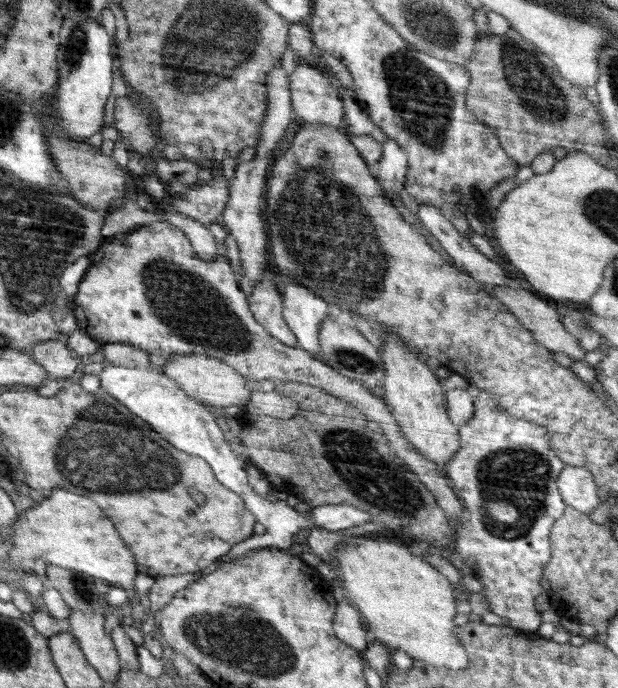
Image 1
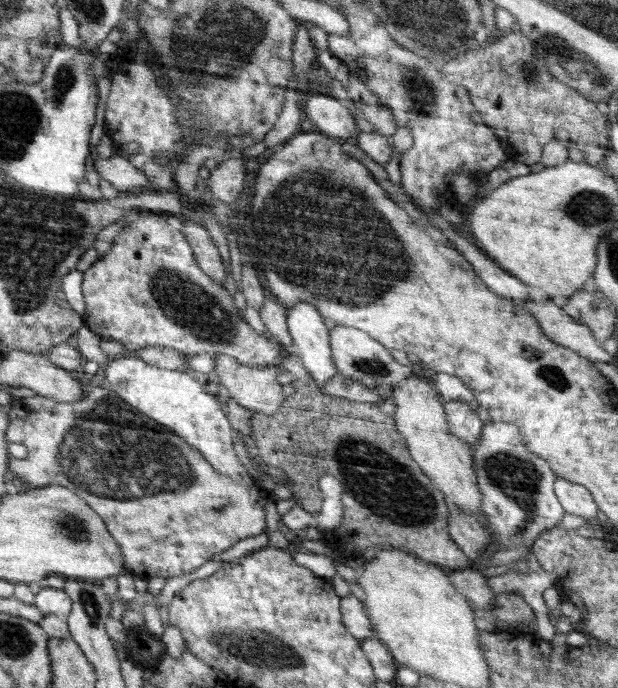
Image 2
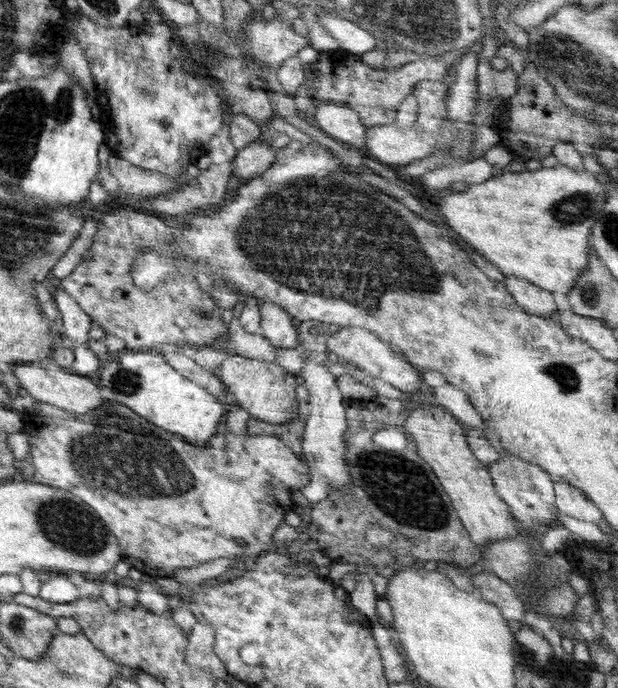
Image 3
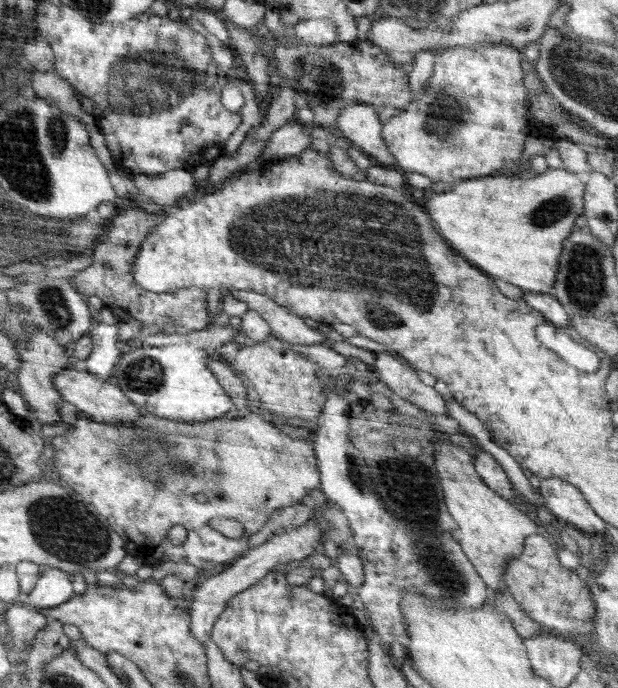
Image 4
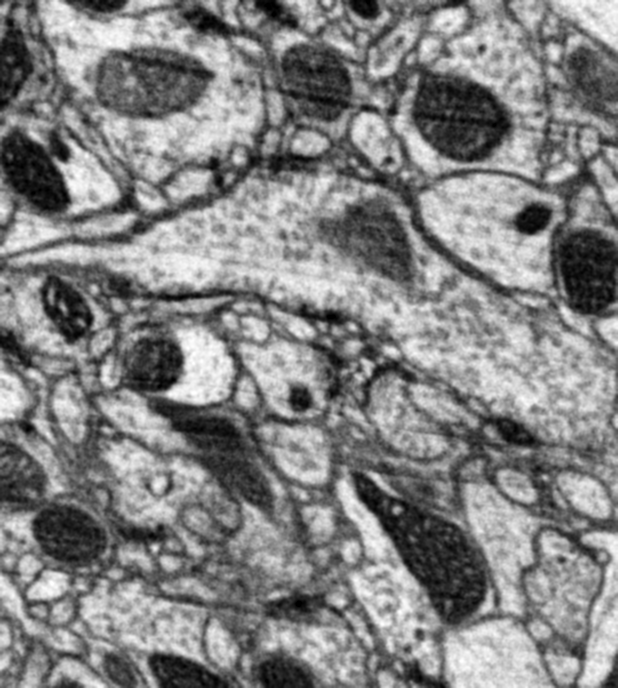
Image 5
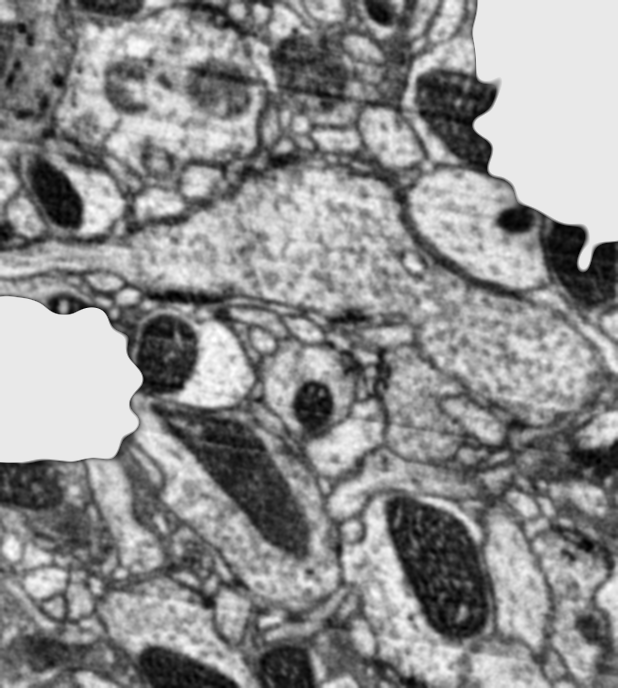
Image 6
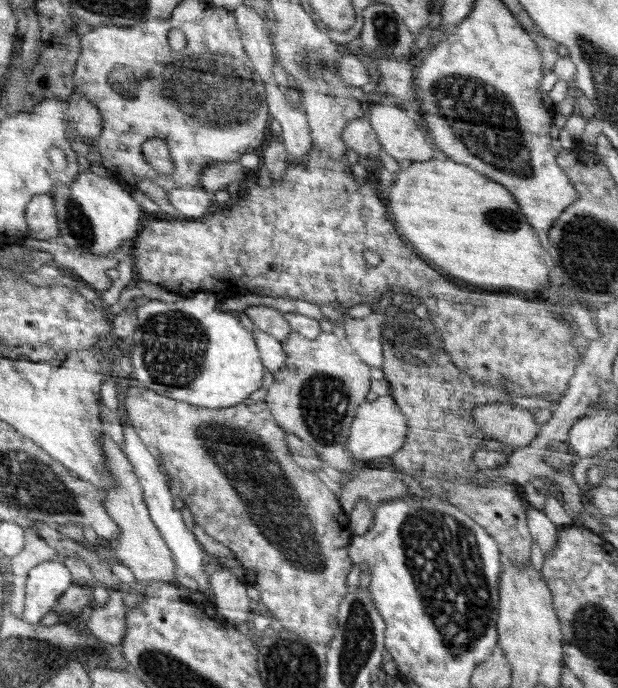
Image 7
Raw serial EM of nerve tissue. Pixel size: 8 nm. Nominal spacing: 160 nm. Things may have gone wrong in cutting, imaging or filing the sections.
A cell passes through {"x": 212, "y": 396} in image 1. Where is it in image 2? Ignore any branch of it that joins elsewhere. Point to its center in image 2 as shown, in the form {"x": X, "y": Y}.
{"x": 256, "y": 388}

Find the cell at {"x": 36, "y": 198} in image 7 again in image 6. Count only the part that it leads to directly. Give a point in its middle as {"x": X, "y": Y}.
{"x": 23, "y": 217}

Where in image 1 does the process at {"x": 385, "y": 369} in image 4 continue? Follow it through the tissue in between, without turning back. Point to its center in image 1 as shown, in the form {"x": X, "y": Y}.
{"x": 346, "y": 350}

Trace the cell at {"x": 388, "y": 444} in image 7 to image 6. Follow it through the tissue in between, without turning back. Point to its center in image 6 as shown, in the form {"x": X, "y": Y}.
{"x": 335, "y": 455}

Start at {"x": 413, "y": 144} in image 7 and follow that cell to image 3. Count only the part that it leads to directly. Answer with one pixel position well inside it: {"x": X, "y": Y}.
{"x": 340, "y": 122}

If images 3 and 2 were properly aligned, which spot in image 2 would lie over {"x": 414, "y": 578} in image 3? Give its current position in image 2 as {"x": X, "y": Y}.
{"x": 406, "y": 580}

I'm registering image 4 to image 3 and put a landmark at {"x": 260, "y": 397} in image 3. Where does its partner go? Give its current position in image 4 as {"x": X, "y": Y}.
{"x": 266, "y": 391}

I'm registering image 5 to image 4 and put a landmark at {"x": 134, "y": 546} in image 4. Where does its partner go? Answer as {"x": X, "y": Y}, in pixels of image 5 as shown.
{"x": 133, "y": 546}

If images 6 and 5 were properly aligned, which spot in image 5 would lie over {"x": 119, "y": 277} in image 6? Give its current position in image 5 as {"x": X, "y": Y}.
{"x": 122, "y": 274}

